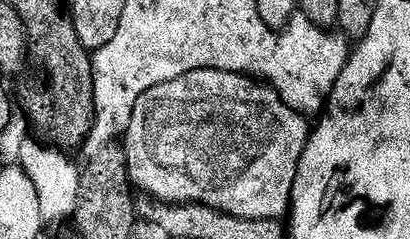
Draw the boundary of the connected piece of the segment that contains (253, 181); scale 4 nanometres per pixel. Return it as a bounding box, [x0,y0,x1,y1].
[125,71,308,221]

